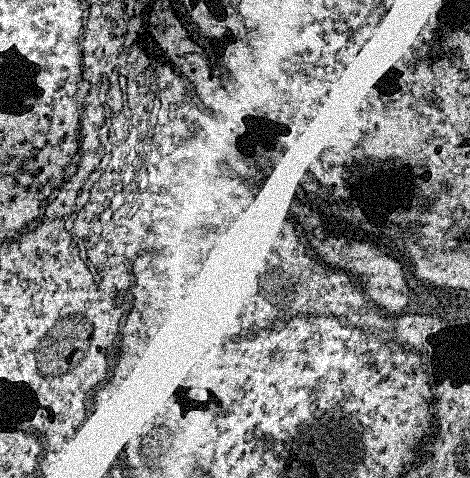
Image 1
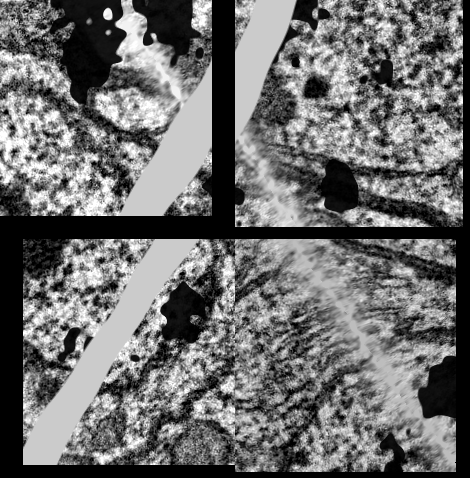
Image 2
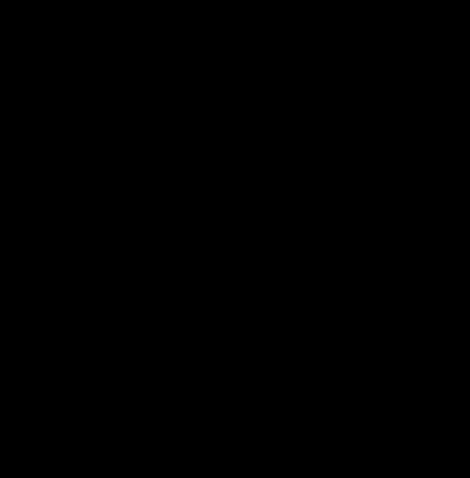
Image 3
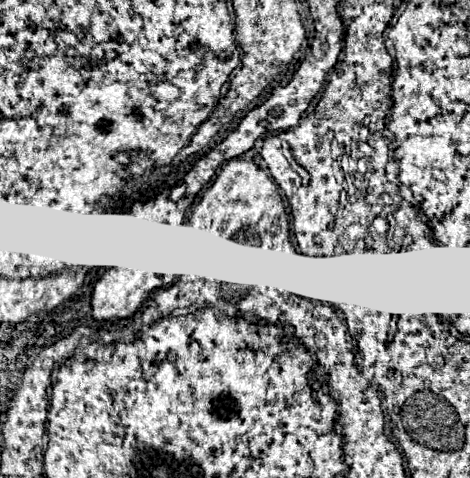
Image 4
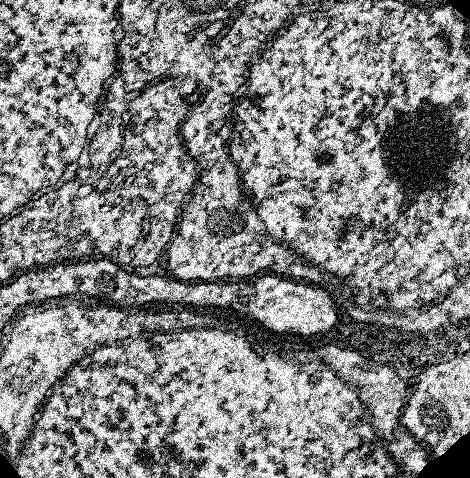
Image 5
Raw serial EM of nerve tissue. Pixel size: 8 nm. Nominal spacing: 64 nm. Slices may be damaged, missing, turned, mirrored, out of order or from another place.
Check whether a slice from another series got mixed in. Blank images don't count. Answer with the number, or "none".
none

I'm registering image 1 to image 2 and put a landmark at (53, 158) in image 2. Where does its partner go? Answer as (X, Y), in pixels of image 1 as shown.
(363, 367)

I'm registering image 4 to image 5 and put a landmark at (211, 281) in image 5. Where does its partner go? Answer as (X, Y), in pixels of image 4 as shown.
(211, 181)

